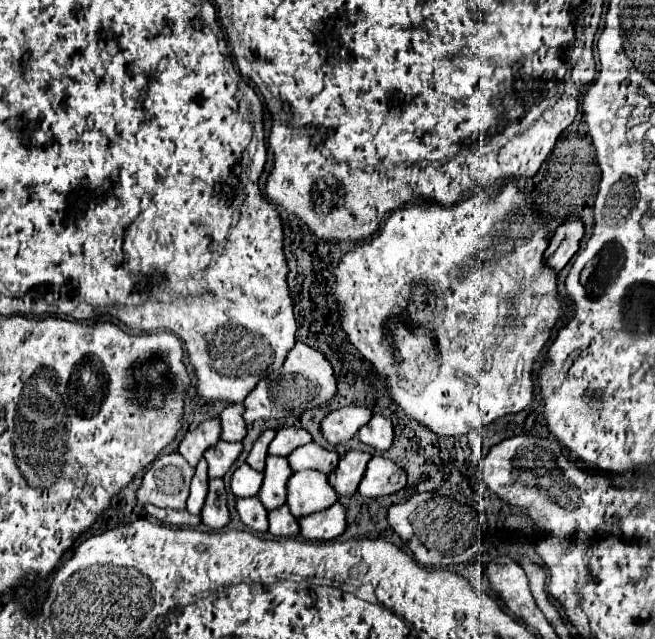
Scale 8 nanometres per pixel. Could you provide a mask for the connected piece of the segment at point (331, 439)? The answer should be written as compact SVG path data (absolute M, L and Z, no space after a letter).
M358 405L336 409L322 419L322 437L330 445L346 443L358 433L362 425L370 421L370 417L372 417L372 411L366 407L358 407Z

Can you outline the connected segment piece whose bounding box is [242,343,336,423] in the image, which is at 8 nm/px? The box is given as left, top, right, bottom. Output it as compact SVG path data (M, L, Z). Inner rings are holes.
M296 343L294 349L288 351L284 365L272 371L270 375L262 377L258 381L258 387L254 387L254 391L246 397L242 417L246 423L252 423L256 419L282 419L288 415L298 417L306 409L326 403L330 397L334 397L334 393L336 393L336 379L332 365L316 349L304 343Z

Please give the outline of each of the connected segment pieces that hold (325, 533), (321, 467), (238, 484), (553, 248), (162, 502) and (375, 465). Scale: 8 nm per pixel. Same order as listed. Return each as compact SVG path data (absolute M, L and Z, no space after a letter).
M334 503L328 511L312 513L298 519L300 533L312 541L328 541L344 533L346 529L346 509Z
M308 443L308 445L294 449L292 455L288 455L288 465L292 471L314 469L314 471L328 475L338 465L338 459L340 459L338 453L326 451L324 447L320 447L316 443Z
M246 463L240 465L230 479L230 491L236 497L254 497L260 485L262 485L262 473L254 471L252 467L246 467Z
M580 217L566 219L550 239L550 247L544 253L546 263L552 269L562 271L566 263L572 259L572 255L580 249L582 237L584 237L584 223L580 221Z
M178 453L160 455L144 473L136 499L142 505L152 503L156 507L186 509L192 475L194 467L190 467Z
M372 457L358 485L362 497L382 497L400 491L406 485L406 473L390 459Z

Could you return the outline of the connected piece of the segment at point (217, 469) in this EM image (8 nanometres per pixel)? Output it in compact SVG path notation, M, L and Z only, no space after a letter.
M218 441L214 447L206 449L204 459L208 461L208 477L210 479L224 477L224 473L236 461L240 451L242 451L242 443L226 443L226 441Z

